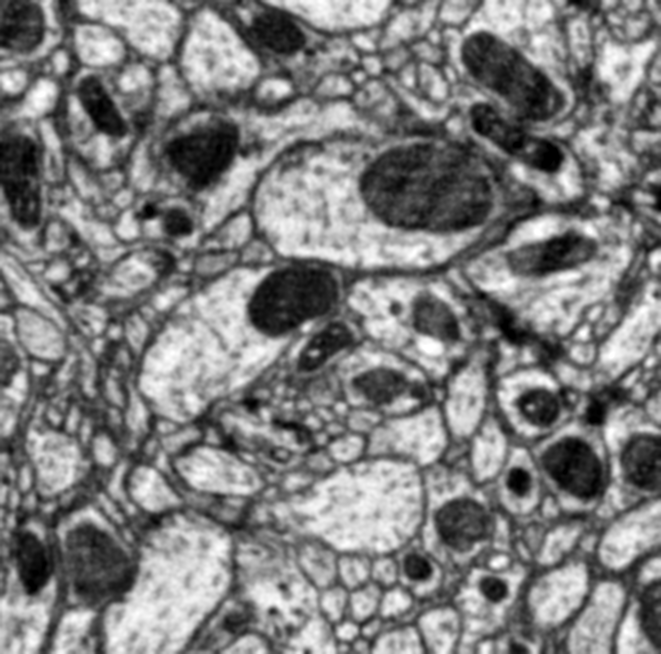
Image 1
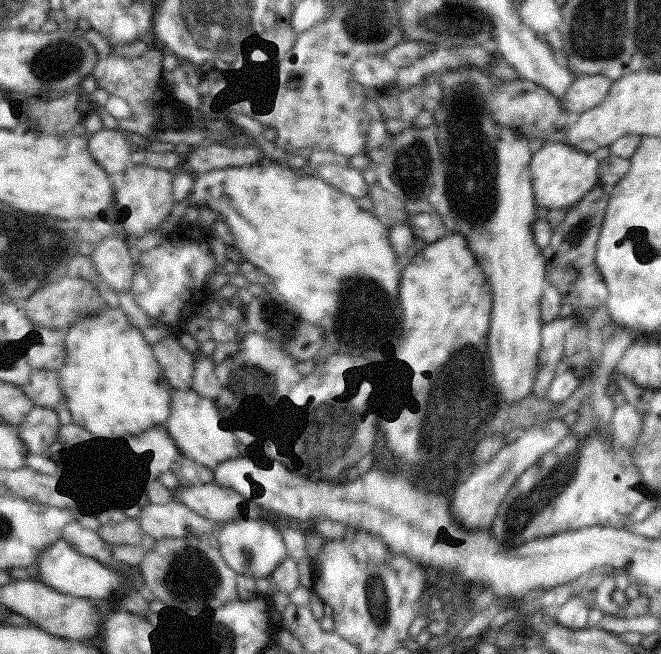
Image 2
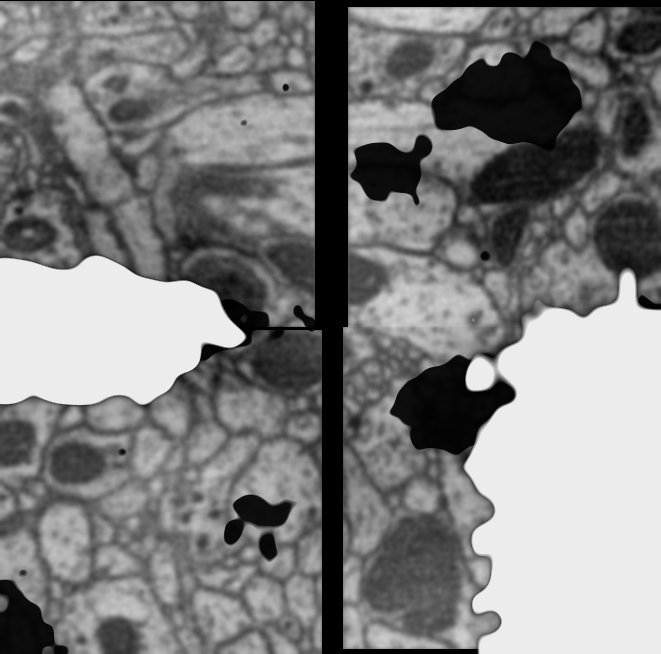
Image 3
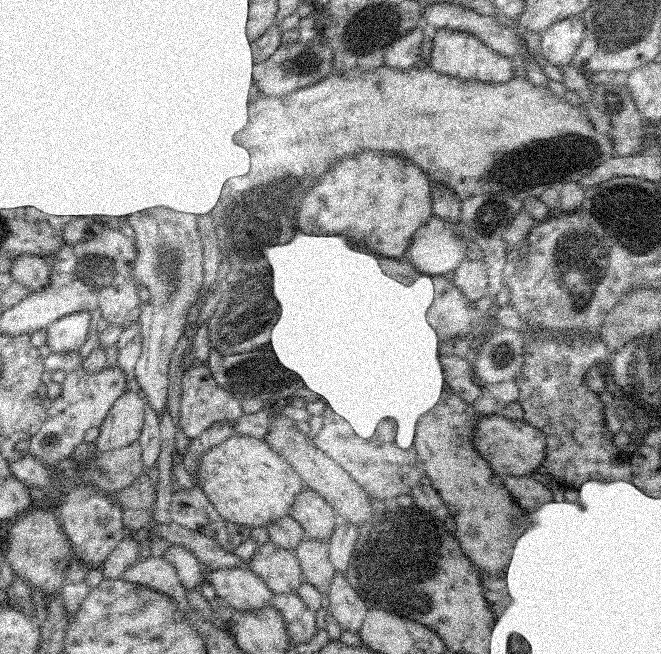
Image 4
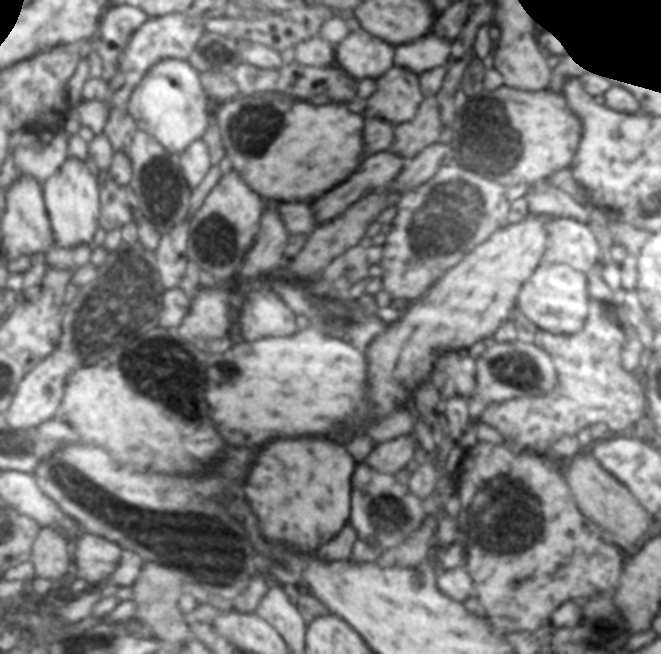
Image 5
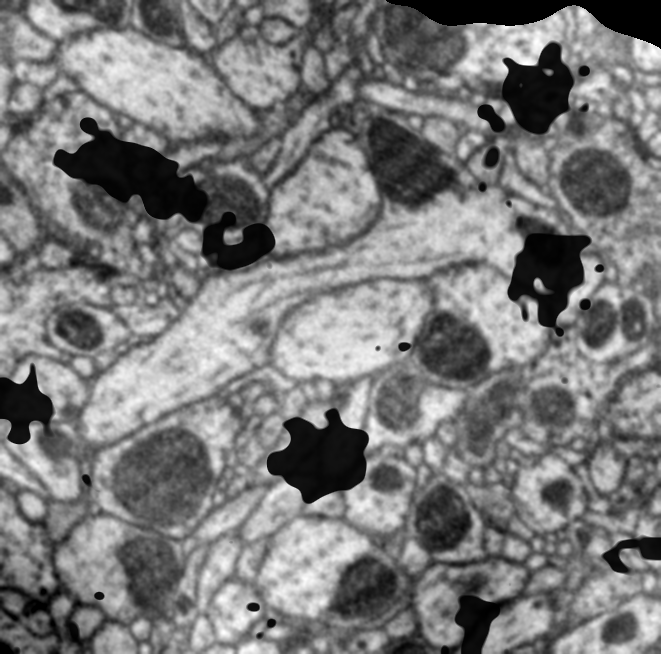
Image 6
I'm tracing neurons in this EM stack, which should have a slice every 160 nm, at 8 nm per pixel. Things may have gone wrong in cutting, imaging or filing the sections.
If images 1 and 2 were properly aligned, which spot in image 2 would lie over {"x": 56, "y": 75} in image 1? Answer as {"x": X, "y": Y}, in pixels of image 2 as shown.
{"x": 548, "y": 63}

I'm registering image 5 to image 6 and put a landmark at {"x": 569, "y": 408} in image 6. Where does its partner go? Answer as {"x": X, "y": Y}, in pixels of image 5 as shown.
{"x": 37, "y": 308}

